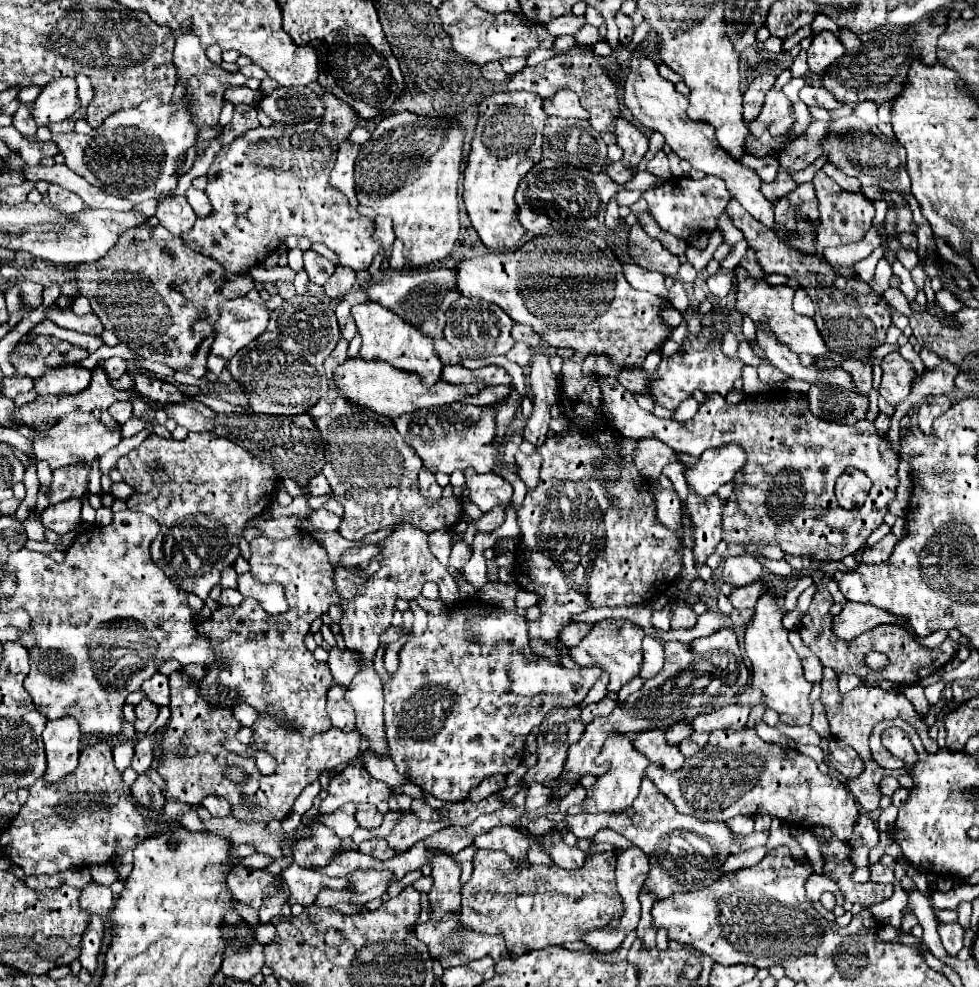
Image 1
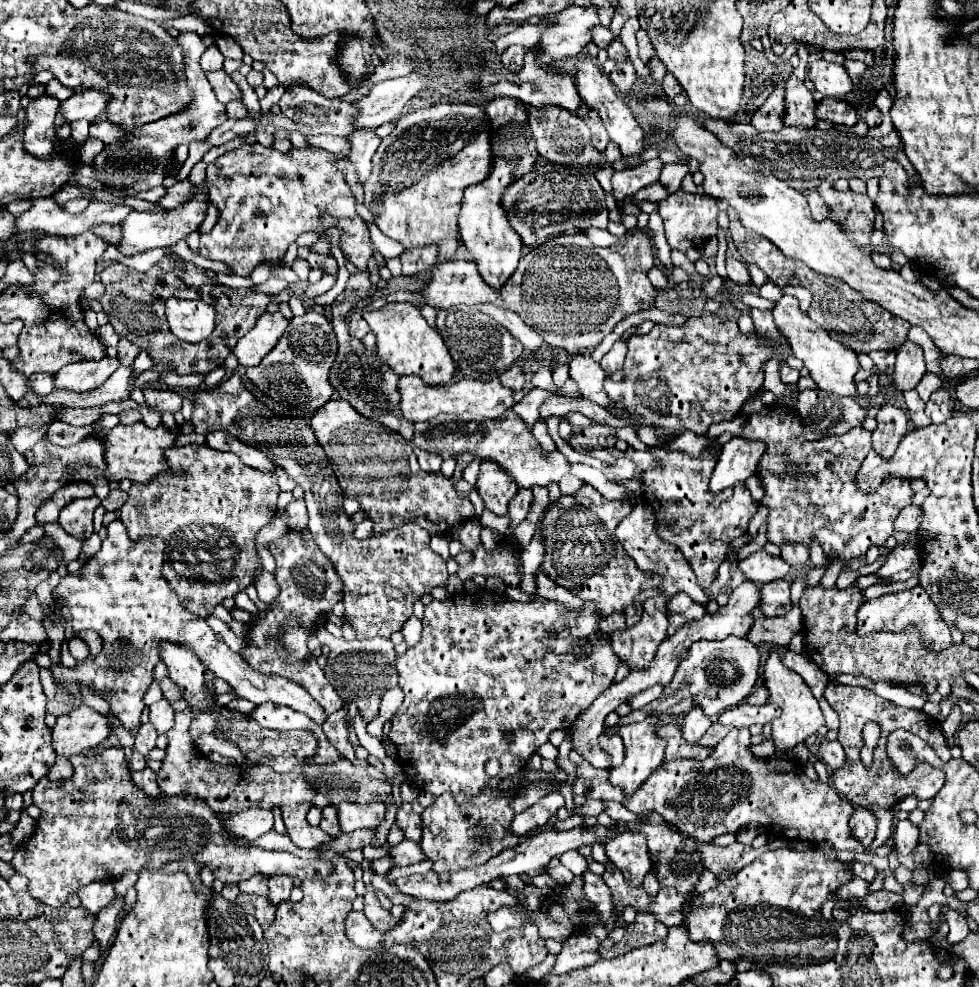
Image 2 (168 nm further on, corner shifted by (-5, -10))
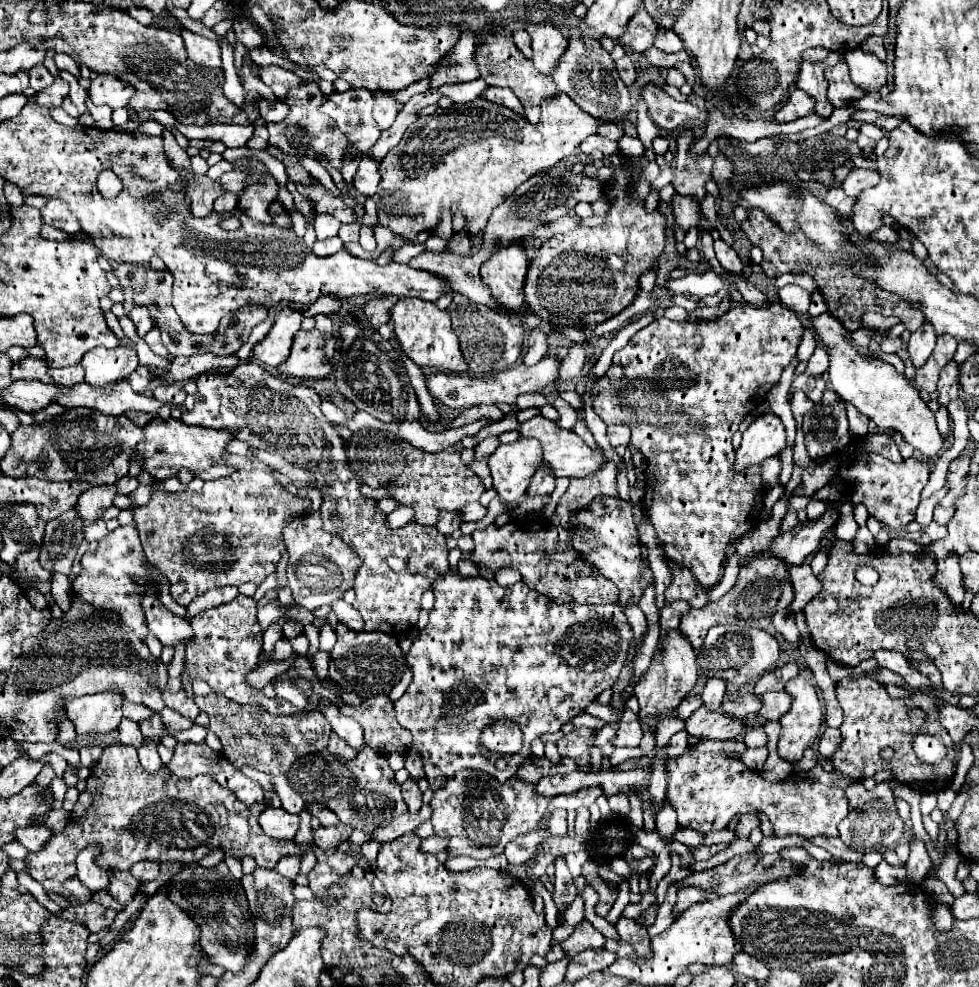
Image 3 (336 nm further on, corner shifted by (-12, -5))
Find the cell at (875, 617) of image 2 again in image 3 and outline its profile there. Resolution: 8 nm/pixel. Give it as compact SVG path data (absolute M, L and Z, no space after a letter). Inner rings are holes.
M947 556L937 562L937 574L935 582L949 594L951 602L961 604L963 602L963 572L959 568L959 556Z

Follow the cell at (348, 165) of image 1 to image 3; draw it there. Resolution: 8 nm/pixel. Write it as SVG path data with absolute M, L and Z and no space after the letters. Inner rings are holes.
M373 90L373 98L375 98L373 118L377 120L381 130L387 130L393 124L395 116L399 114L397 106L401 106L401 102L397 102L393 98L393 92L389 92L389 90Z

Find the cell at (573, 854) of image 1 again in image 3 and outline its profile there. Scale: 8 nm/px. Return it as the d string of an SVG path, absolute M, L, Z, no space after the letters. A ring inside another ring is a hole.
M621 916L619 922L615 924L615 928L617 928L621 940L629 942L641 958L651 958L651 956L653 956L651 936L647 934L645 928L639 928L639 926L635 924L635 920L625 920L625 918Z

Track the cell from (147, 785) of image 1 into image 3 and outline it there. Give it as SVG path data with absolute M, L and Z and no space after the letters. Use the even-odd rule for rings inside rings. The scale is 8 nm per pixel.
M145 742L143 746L139 746L139 760L141 760L141 764L143 764L143 768L147 770L147 772L157 772L159 770L159 766L163 764L161 762L161 758L159 758L159 754L157 754L157 744L155 742Z

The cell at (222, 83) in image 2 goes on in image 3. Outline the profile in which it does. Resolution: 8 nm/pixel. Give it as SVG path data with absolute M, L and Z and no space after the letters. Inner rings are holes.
M181 30L181 36L185 40L187 54L191 56L193 62L201 66L211 66L211 68L221 66L221 48L217 40L203 38L199 34L193 34L191 30Z

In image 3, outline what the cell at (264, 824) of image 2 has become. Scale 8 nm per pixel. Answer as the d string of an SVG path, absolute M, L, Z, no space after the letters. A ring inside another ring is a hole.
M267 806L267 810L263 810L263 814L259 816L259 824L265 830L265 834L269 834L273 838L291 840L299 830L301 818L299 818L299 814L289 814L283 808Z

